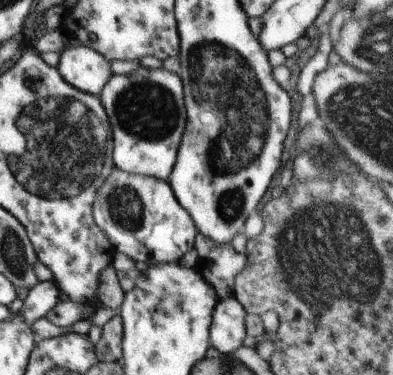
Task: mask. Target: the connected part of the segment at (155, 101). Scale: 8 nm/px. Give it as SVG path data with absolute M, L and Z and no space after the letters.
M140 66L126 75L112 75L99 97L112 126L115 166L129 173L154 176L167 181L172 174L182 135L187 126L183 84L179 75L164 67L152 69Z

